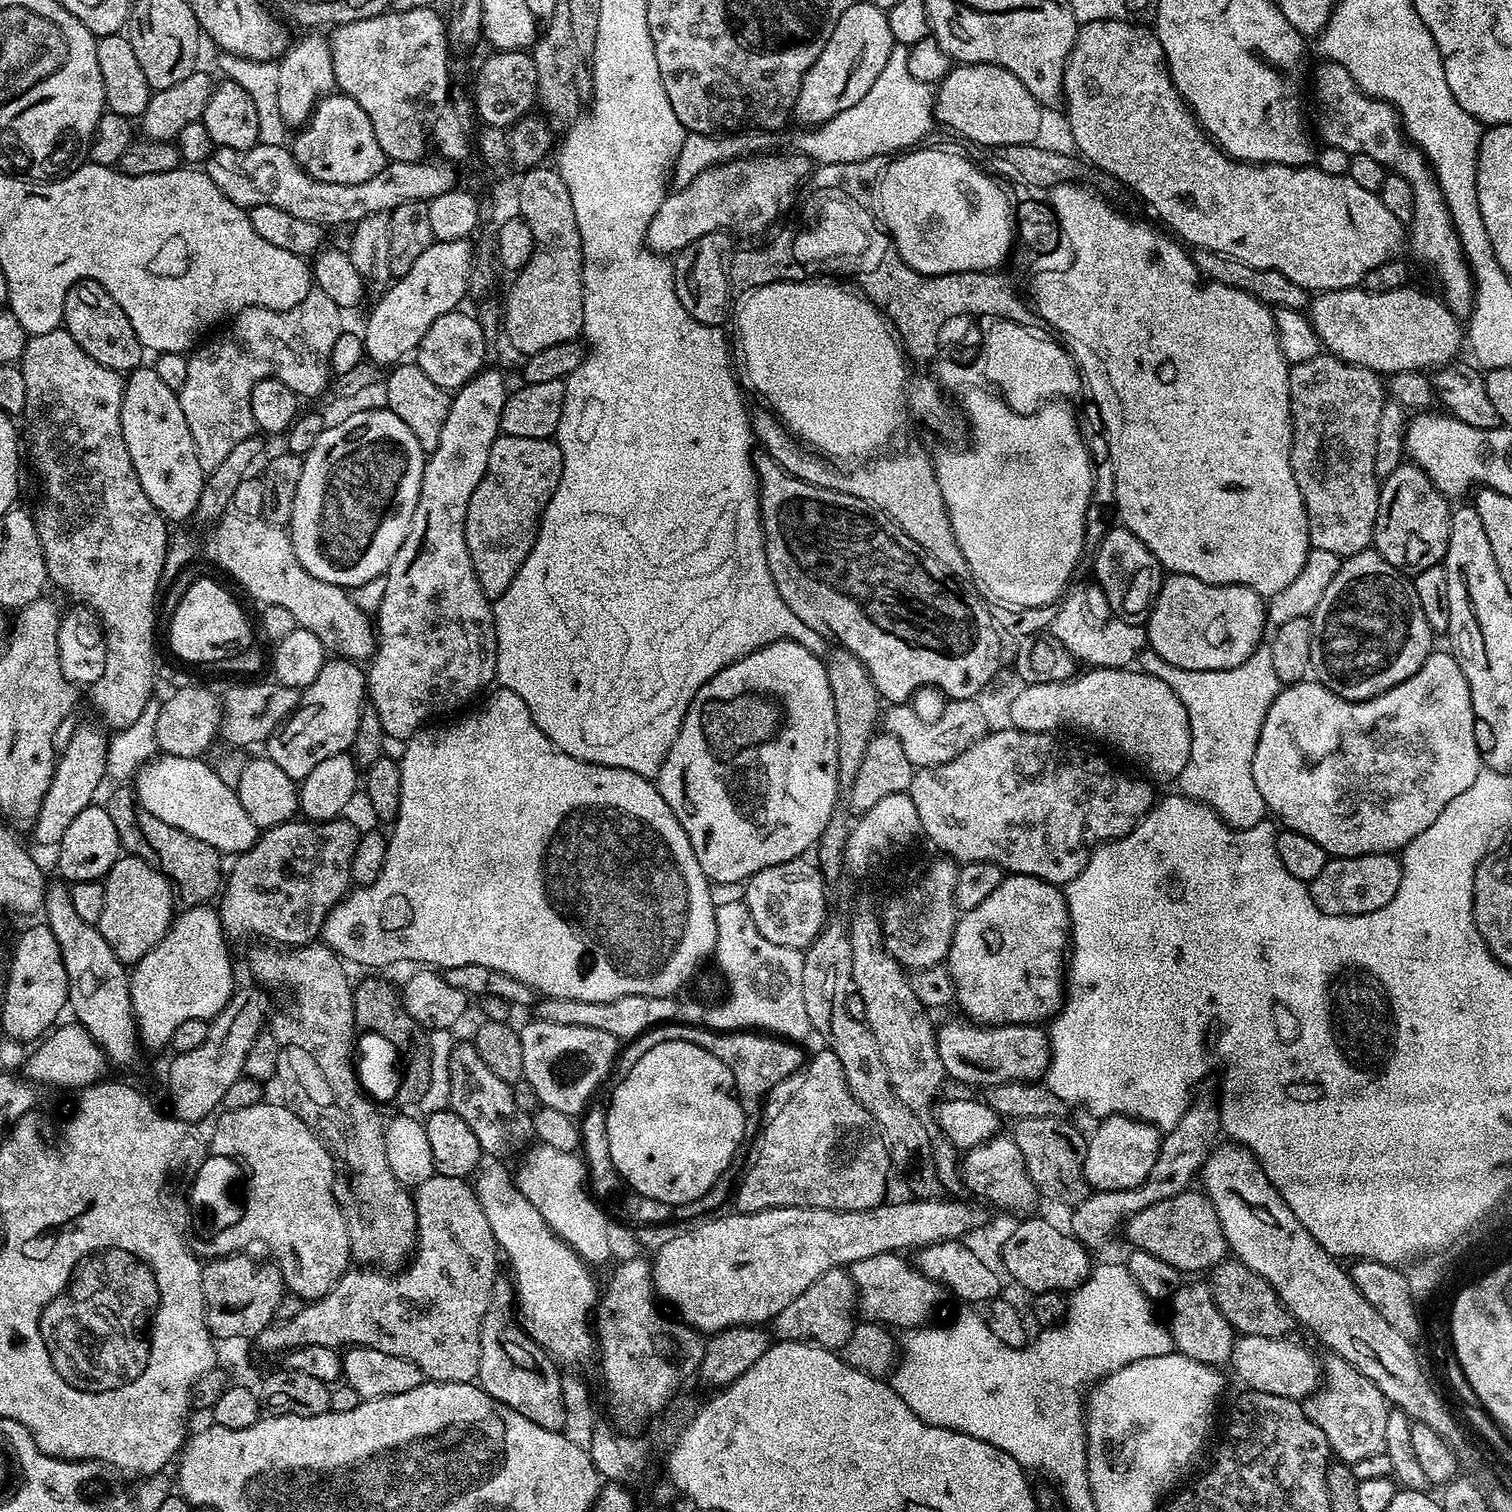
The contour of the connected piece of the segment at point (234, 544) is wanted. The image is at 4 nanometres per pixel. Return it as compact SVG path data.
M225 514L214 531L212 548L217 562L261 605L273 604L290 610L297 625L317 636L329 653L353 662L371 661L376 653L376 633L369 613L363 612L345 589L314 578L298 562L292 538L285 529L270 526L262 518Z

